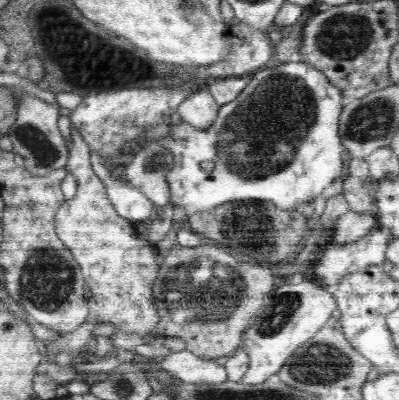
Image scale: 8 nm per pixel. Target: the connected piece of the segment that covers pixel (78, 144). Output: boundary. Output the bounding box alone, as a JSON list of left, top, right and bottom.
[44,129,160,360]

